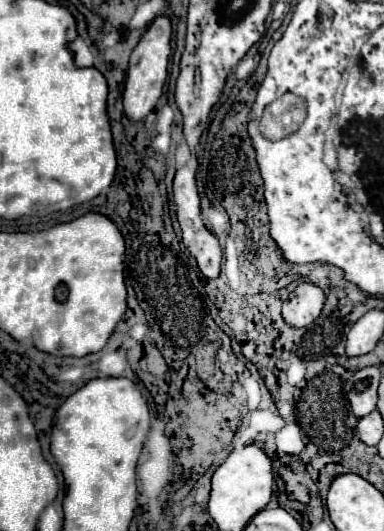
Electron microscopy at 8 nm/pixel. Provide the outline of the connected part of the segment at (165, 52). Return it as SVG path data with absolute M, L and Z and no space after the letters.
M157 16L149 28L143 32L139 44L131 52L131 62L129 62L129 72L127 72L127 84L123 92L123 106L125 114L131 120L141 120L145 118L157 104L163 84L167 80L167 64L169 64L169 54L171 54L171 20L167 16Z

